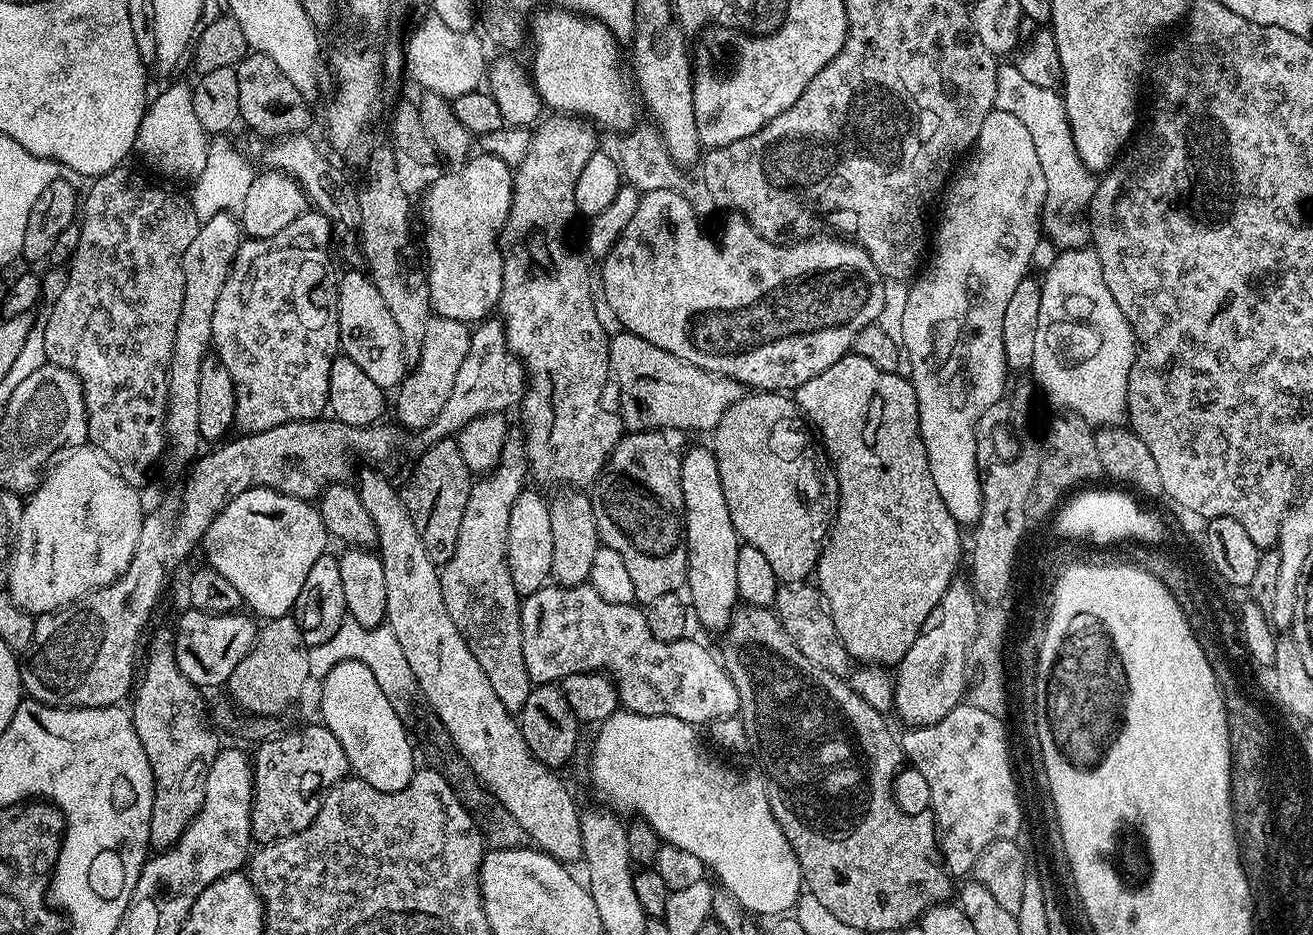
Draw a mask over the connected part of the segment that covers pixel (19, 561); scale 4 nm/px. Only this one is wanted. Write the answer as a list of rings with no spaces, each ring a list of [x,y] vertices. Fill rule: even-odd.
[[[85,446],[75,449],[68,453],[47,476],[42,483],[36,487],[35,492],[27,497],[24,505],[24,513],[20,519],[20,528],[16,531],[16,542],[12,549],[12,559],[8,565],[8,582],[6,585],[7,595],[11,596],[12,601],[22,610],[33,614],[43,614],[45,612],[56,612],[59,608],[65,608],[67,604],[72,604],[82,596],[87,596],[89,592],[95,592],[97,588],[104,588],[112,584],[130,566],[134,558],[134,550],[138,546],[138,538],[142,530],[142,522],[146,515],[146,508],[140,505],[141,493],[137,489],[131,488],[122,479],[119,471],[110,466],[109,461],[101,456],[95,448]]]

